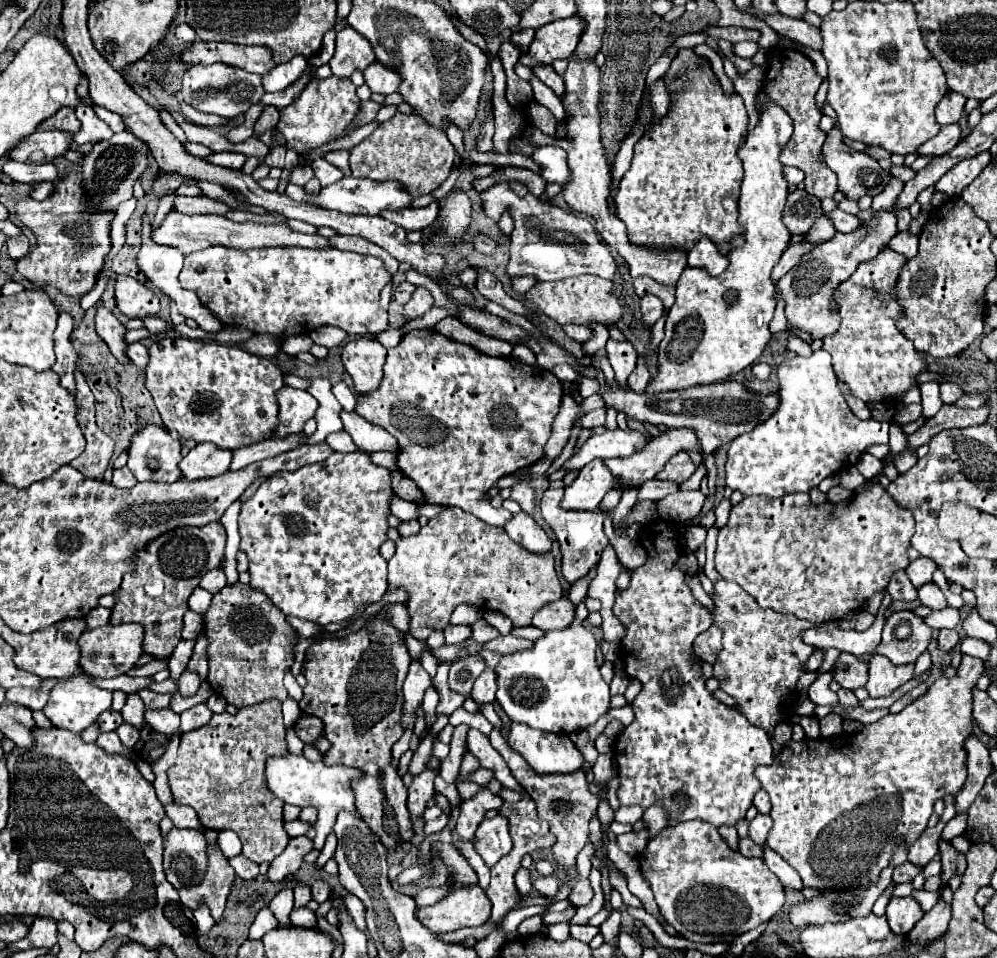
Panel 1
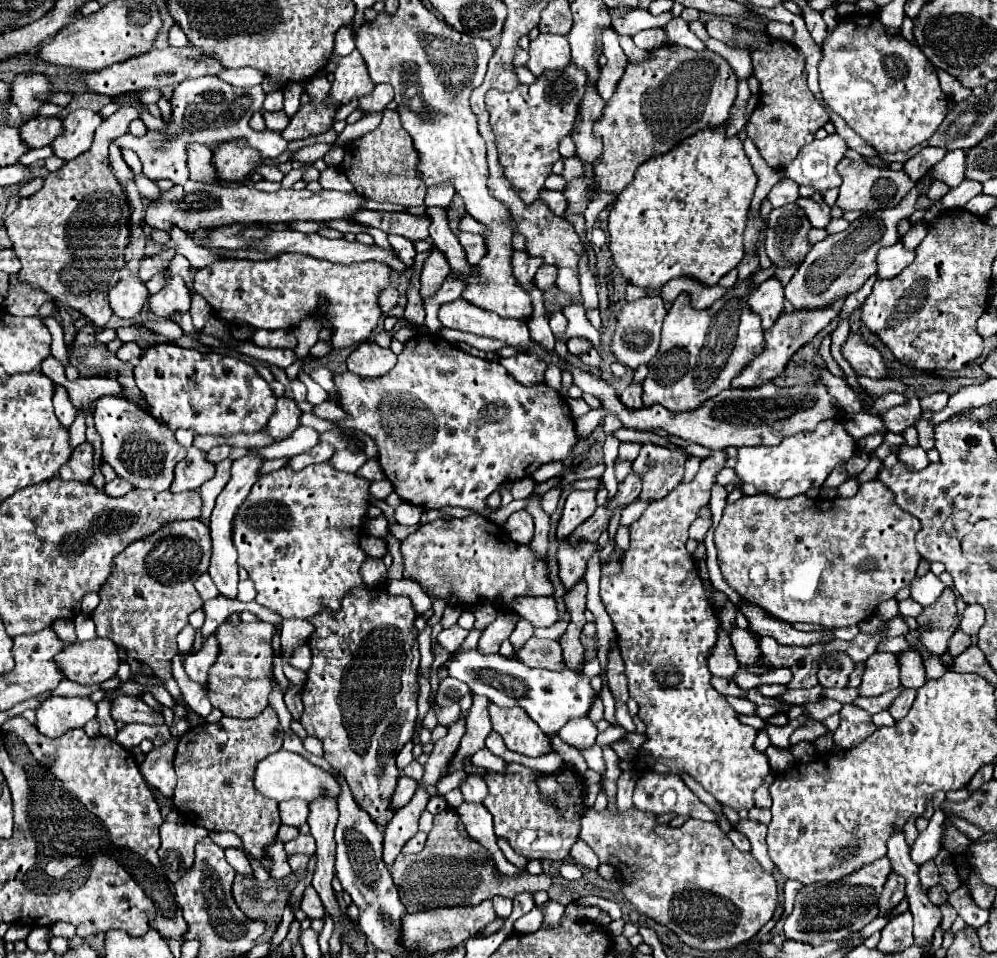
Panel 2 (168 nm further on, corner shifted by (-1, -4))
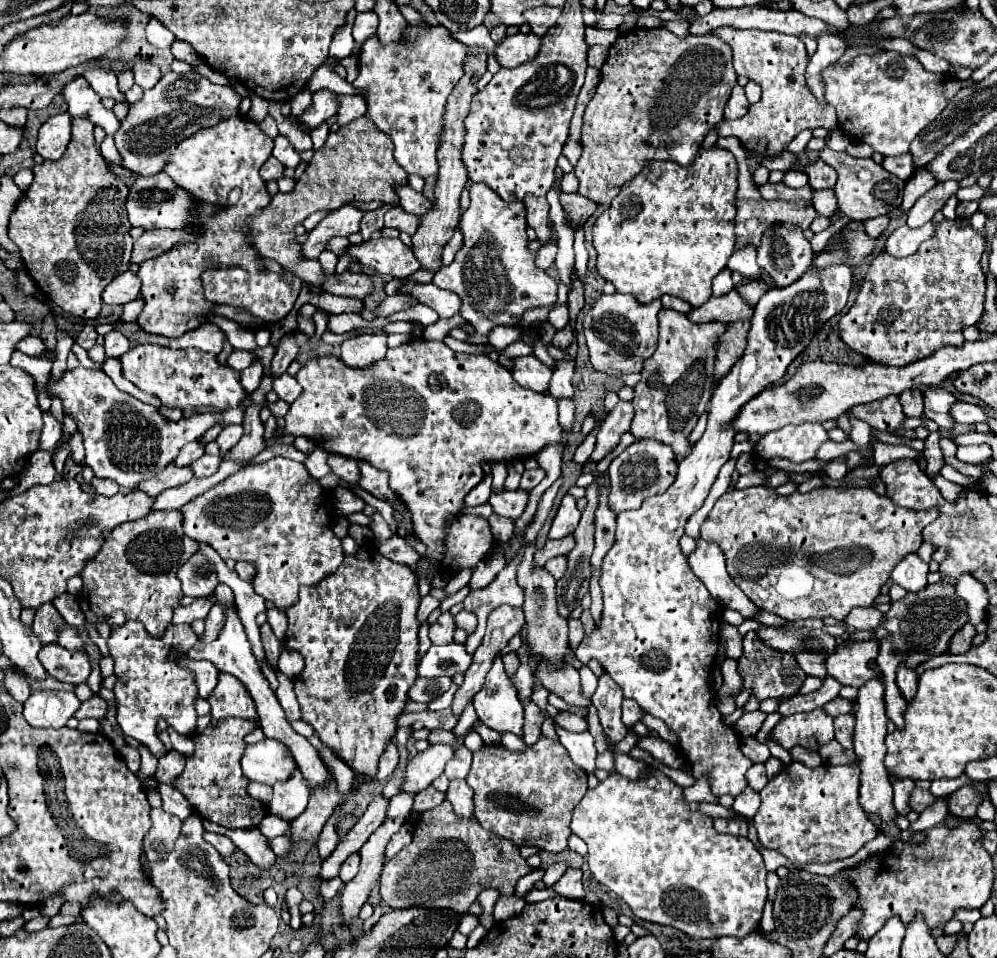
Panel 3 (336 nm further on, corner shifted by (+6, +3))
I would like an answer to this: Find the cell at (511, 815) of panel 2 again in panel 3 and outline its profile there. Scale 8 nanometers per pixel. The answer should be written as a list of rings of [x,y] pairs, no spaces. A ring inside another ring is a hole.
[[[544,736],[526,752],[510,752],[502,746],[484,746],[474,752],[466,782],[474,790],[474,816],[482,828],[506,840],[514,840],[518,846],[528,844],[546,852],[566,850],[572,834],[572,810],[588,790],[586,772],[570,760],[560,742]]]

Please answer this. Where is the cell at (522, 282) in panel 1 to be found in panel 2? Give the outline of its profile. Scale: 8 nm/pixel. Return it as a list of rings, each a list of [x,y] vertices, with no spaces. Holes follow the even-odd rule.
[[[541,265],[539,271],[537,271],[537,275],[535,275],[535,285],[541,291],[547,291],[551,285],[555,285],[555,279],[557,279],[557,267]]]

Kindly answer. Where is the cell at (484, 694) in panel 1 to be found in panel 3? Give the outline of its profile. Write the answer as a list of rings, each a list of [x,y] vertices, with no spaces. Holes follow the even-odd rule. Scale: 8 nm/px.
[[[434,744],[428,746],[424,752],[418,752],[406,768],[406,782],[402,786],[404,792],[418,794],[420,790],[428,788],[446,768],[450,762],[450,756],[454,756],[454,748],[450,744]]]

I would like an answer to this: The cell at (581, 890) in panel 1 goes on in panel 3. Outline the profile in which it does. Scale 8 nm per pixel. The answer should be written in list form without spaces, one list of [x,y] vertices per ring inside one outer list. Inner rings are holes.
[[[444,800],[440,806],[420,814],[412,844],[384,864],[380,896],[394,910],[420,906],[466,912],[488,886],[500,894],[514,894],[516,880],[528,872],[532,868],[520,856],[518,846],[484,830],[476,818],[456,818],[452,804]]]

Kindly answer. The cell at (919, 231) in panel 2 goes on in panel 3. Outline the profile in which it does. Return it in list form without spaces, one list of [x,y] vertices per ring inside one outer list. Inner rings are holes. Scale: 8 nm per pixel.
[[[948,180],[948,182],[938,182],[930,192],[926,192],[924,196],[920,196],[916,200],[916,204],[910,208],[908,212],[908,226],[910,228],[920,228],[922,224],[930,222],[934,212],[940,210],[946,202],[946,198],[950,198],[952,194],[956,194],[958,190],[958,182]]]

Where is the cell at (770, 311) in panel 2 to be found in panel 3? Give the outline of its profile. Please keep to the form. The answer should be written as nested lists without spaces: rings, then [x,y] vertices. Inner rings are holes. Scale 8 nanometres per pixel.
[[[730,290],[724,296],[712,296],[706,304],[694,308],[690,314],[686,314],[692,322],[734,322],[734,320],[752,320],[754,316],[754,304],[748,304],[738,296],[736,290]]]

